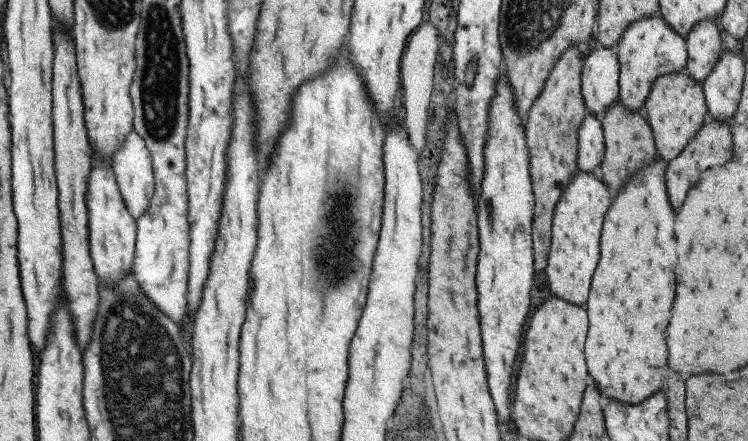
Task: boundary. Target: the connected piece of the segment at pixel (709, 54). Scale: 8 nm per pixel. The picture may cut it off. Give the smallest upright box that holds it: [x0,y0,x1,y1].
[684,21,721,84]

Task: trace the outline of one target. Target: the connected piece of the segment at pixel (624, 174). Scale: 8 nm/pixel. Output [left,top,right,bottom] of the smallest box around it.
[596,102,658,190]

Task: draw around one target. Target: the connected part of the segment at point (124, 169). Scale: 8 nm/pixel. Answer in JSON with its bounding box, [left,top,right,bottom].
[110,130,154,222]

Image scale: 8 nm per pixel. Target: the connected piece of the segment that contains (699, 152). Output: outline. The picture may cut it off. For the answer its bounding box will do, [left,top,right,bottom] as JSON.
[663,119,731,212]

